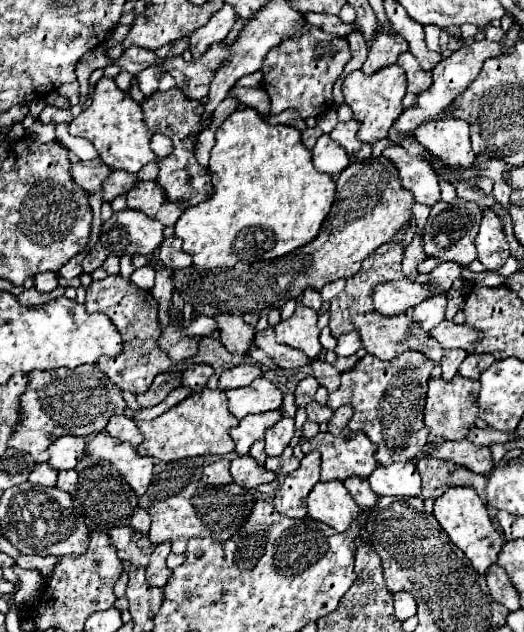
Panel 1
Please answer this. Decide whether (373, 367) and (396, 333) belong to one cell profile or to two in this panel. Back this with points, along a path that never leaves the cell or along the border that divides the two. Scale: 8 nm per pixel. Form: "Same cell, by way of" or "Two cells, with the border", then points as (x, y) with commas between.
Two cells, with the border (368, 353), (376, 356), (379, 360), (387, 361), (406, 351), (419, 351), (436, 363)

